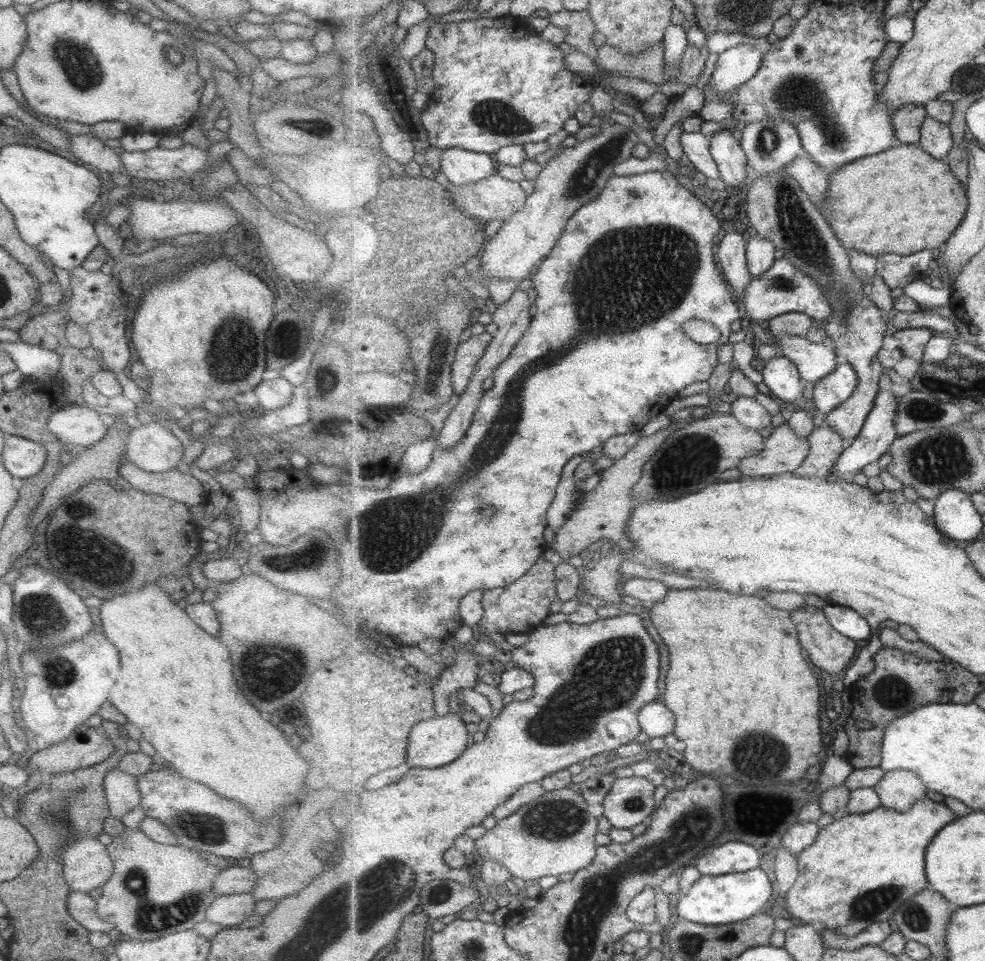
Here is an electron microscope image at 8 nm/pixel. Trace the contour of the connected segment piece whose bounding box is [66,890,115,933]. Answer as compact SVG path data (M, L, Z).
M71 890L66 898L68 913L76 919L82 926L86 927L90 933L110 932L114 925L98 917L96 912L96 899L88 895L87 892Z

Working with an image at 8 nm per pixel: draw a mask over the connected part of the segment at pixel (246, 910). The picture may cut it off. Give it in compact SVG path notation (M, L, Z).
M250 893L218 895L206 913L206 919L223 927L238 926L249 916L254 915L257 898Z

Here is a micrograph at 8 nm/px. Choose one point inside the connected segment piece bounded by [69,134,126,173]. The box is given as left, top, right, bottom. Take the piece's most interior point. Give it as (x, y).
(92, 151)

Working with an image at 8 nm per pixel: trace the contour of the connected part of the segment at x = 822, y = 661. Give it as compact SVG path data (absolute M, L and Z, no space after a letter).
M806 603L805 606L792 611L794 623L797 624L797 628L802 635L802 644L806 646L806 650L811 654L811 660L815 664L831 675L840 674L844 672L846 668L851 667L854 664L854 658L858 654L857 640L842 634L829 622L825 610L817 608Z

